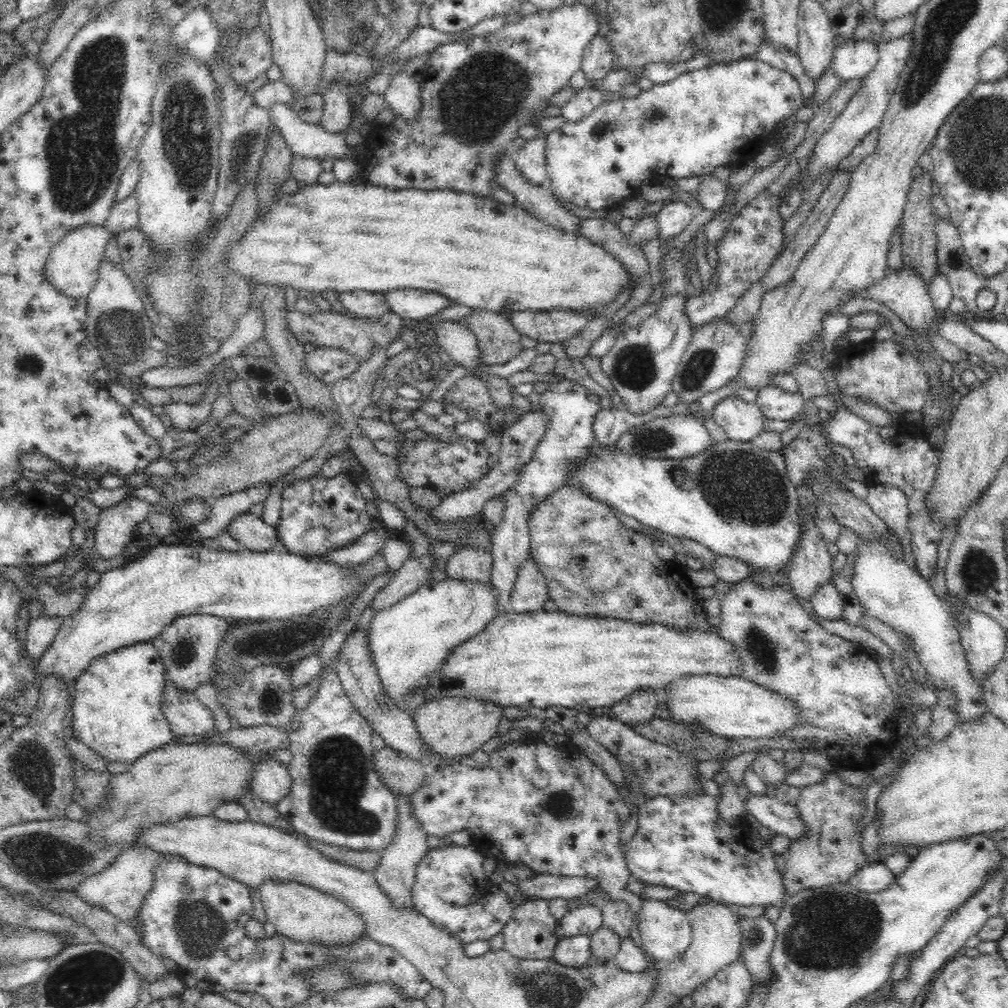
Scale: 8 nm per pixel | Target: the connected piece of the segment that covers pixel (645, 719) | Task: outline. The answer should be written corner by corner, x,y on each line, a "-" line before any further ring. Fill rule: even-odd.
652,692
646,694
634,694
626,700
620,700
609,707
609,714
614,719
619,720
622,724
634,729
634,726
642,726
648,724
652,718
656,718
656,705
658,700
662,698
656,696

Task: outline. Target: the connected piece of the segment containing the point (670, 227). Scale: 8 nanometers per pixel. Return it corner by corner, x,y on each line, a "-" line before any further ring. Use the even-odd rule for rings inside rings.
675,199
671,203
666,202
656,215
658,215
656,219
660,227
660,238
667,239
684,232
695,217
696,211
685,201

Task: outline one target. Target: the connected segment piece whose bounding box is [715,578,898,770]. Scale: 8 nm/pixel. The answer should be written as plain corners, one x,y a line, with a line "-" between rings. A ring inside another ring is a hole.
745,579
720,600
721,614
715,621
720,635
730,639
736,645
736,651
742,654
742,677
770,686
770,689
794,699
802,709
800,724
786,738
815,740
816,744
808,750
832,754
834,762
843,768
872,768
880,758
891,753
898,742
893,724
898,711
878,662
853,642
824,630
808,616
792,592
784,591
776,583
773,588
758,588

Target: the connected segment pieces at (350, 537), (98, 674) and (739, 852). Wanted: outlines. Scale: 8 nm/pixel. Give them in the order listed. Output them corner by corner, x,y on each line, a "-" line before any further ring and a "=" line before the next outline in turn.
342,471
334,477
316,474
306,480
294,480
285,486
280,496
280,522
275,526
279,551
306,557
320,557
330,550
350,546
373,528
373,518
366,511
367,501
362,497
352,474
=
152,640
135,642
98,655
79,674
70,713
74,739
82,741
105,760
137,761
149,750
174,742
162,710
166,669
=
700,791
688,794
671,794
638,799
638,828
627,844
626,863
630,877
666,888
673,888
681,894
688,892
720,901
727,905
762,906
762,908
782,908
790,896
784,887
783,874
774,863
775,852
770,840
762,839
762,834
754,832
754,827
746,820
728,821
718,811
718,799

